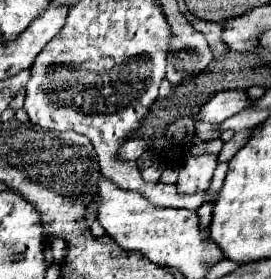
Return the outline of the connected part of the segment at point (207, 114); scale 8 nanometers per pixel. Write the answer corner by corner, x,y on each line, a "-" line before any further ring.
221,91
213,95
207,103
197,107
195,117
203,123
223,123
227,117
243,111
247,105
247,97
243,91

